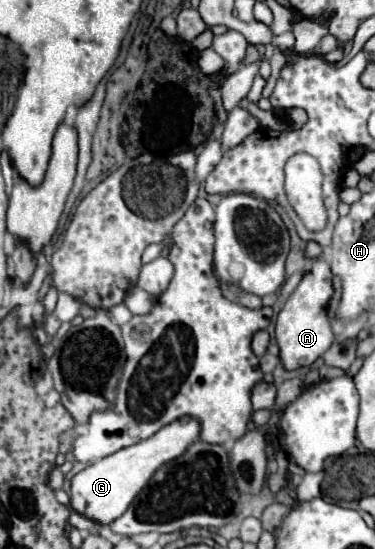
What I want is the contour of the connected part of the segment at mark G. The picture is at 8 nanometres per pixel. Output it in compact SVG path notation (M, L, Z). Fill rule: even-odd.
M181 417L165 425L165 429L159 429L153 437L99 459L71 479L71 507L99 521L101 525L109 525L111 521L115 521L115 517L121 517L127 511L131 501L141 493L141 489L149 483L157 469L181 457L199 439L199 435L199 421L193 417Z

